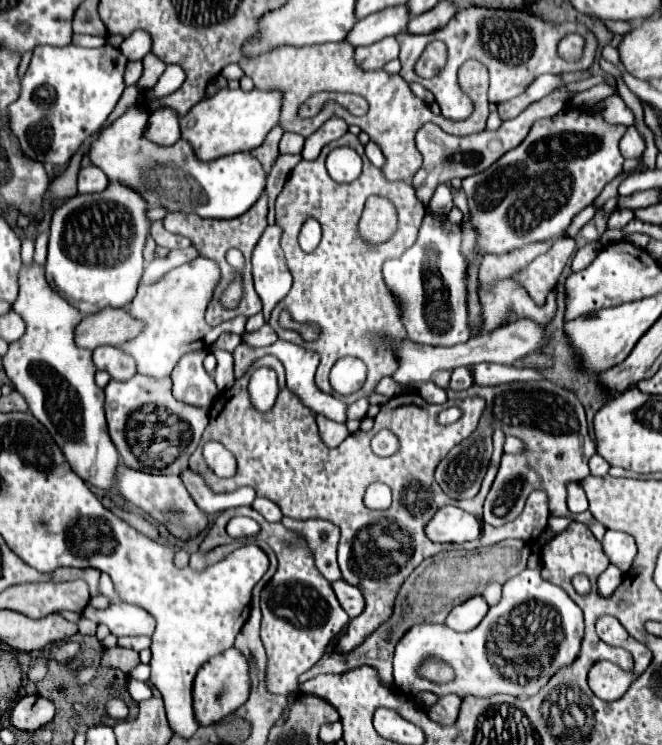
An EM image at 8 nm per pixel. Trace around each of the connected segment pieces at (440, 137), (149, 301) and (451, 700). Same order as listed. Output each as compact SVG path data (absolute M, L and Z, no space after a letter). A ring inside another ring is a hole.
M545 96L543 100L529 104L517 118L503 122L499 130L487 130L485 128L485 130L481 130L477 134L469 134L469 136L453 136L453 134L443 132L437 124L427 122L415 136L417 150L423 154L423 166L413 176L413 188L419 196L419 200L423 204L429 202L439 184L447 184L453 178L467 178L467 176L473 176L473 174L487 170L505 152L509 152L511 148L521 144L521 140L527 136L535 118L551 118L551 116L559 114L561 110L563 110L563 104L559 104L559 100L555 100L555 96Z
M195 258L193 262L187 262L171 272L167 272L159 282L155 284L141 284L135 300L125 306L125 312L141 320L145 326L135 336L133 340L125 342L121 346L123 352L127 352L131 358L137 362L137 372L153 378L163 378L169 376L175 364L183 354L189 352L189 346L203 346L211 348L211 344L223 334L223 332L233 332L233 334L243 334L245 330L245 316L237 316L229 322L223 322L215 328L211 328L205 322L205 308L211 300L213 288L217 286L221 275L219 267L211 260Z
M445 694L445 696L439 696L439 700L427 710L427 714L431 720L439 724L453 724L459 712L459 704L461 704L459 696Z

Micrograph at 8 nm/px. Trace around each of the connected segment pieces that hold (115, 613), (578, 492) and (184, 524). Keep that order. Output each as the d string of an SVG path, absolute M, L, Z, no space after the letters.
M101 573L99 578L99 594L107 596L111 600L111 606L105 610L95 610L95 616L101 616L100 620L116 637L123 636L151 636L155 630L155 620L149 612L143 608L129 604L119 598L115 586L108 574Z
M571 484L571 492L567 496L567 502L571 514L579 514L585 510L585 492L579 484Z
M121 462L117 466L115 480L123 498L127 498L131 504L141 508L143 512L147 512L155 522L165 522L167 530L177 538L189 540L207 528L207 516L197 508L187 488L181 486L179 476L153 476L141 470L133 470Z

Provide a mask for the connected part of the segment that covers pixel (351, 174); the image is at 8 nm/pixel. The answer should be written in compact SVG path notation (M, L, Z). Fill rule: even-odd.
M335 148L327 156L327 172L337 182L353 182L361 174L361 158L351 148Z

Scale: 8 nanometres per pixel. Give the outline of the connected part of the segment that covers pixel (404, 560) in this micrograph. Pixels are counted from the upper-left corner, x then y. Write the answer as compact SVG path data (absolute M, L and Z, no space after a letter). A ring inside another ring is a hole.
M264 356L255 360L247 373L235 380L235 384L229 390L223 390L219 396L221 398L211 412L215 416L211 416L211 422L203 434L203 442L215 440L221 442L229 452L233 452L237 458L237 474L227 480L217 478L205 466L201 448L191 454L189 468L201 474L213 492L231 492L237 486L253 486L257 490L257 496L269 498L279 504L283 516L291 516L295 520L323 518L341 528L339 568L343 572L343 580L363 592L365 610L361 616L353 618L347 632L343 632L339 644L335 646L339 652L349 652L359 646L365 636L369 636L383 620L391 616L401 580L405 580L413 572L413 568L423 562L423 558L453 548L453 544L433 544L425 536L427 518L433 516L433 512L421 512L421 516L413 516L413 512L407 512L403 508L437 510L443 506L457 506L469 514L475 514L479 520L483 516L483 502L495 480L503 454L505 434L501 430L493 432L491 464L483 480L481 492L473 500L451 500L433 478L439 460L455 444L461 443L477 430L485 410L483 398L455 398L447 404L437 406L423 402L417 392L399 394L399 398L393 398L379 410L379 414L375 416L375 424L369 432L349 434L341 446L327 448L319 436L315 414L309 408L303 408L303 404L299 404L299 398L295 398L295 394L287 390L285 369L276 357ZM261 366L269 366L277 372L281 388L277 404L267 414L259 414L251 406L247 394L249 376ZM453 404L463 408L463 416L453 424L439 424L439 412ZM383 428L391 430L399 440L399 450L389 458L375 456L371 450L373 436ZM373 482L385 482L387 486L391 486L393 504L387 510L369 510L363 504L365 490Z

